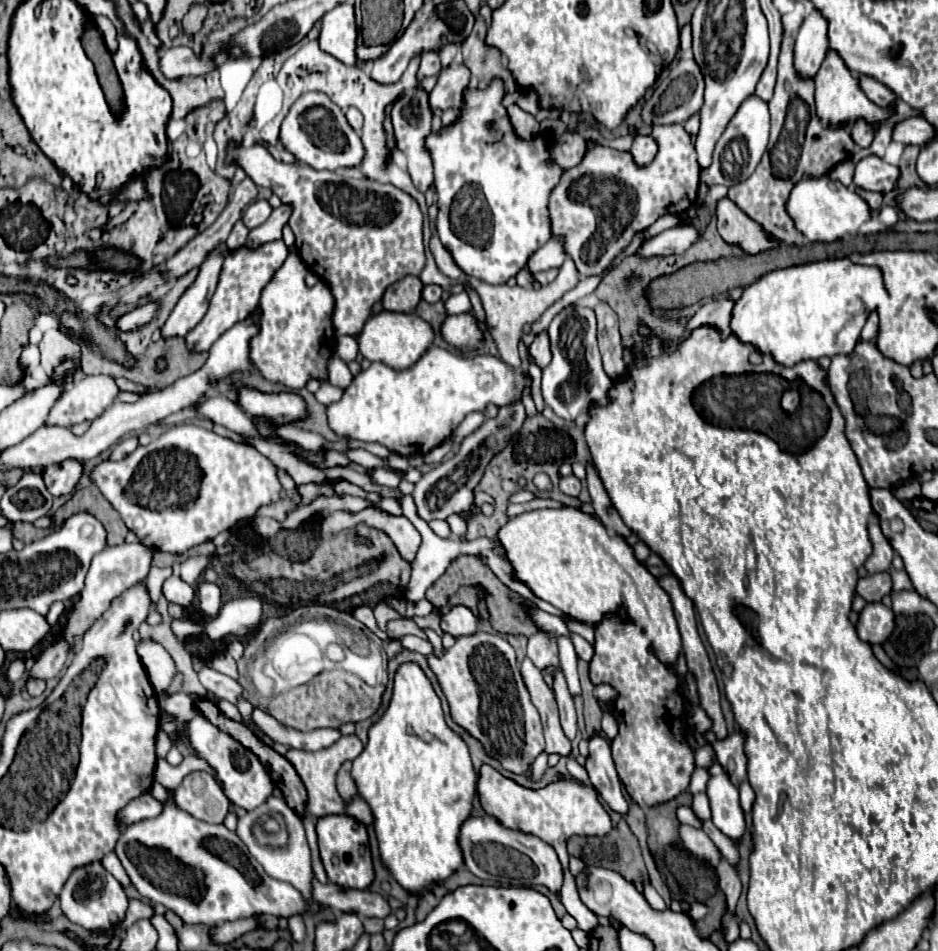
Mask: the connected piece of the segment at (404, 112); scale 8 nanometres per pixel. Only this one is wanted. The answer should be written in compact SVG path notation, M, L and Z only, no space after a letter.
M406 90L406 98L398 102L392 110L392 122L394 122L394 134L398 134L398 150L402 150L408 158L408 170L412 176L414 186L424 194L426 190L432 188L434 176L432 176L432 166L430 166L430 154L426 154L424 140L426 134L430 134L430 106L428 106L428 94L424 90Z

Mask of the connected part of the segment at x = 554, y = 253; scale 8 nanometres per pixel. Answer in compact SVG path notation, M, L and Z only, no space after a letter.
M556 236L556 238L550 238L550 242L546 242L546 246L538 248L532 256L530 256L530 262L528 262L528 270L532 274L538 274L542 270L548 270L548 268L560 268L562 262L566 258L566 252L564 252L564 238L562 236Z

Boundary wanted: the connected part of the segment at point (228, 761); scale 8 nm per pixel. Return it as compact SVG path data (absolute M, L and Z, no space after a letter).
M166 714L166 716L162 716L160 726L166 734L176 734L178 742L184 742L182 728L186 726L186 738L190 740L190 748L196 752L198 758L206 760L216 770L216 780L224 784L224 794L230 800L230 804L244 808L244 810L254 810L272 794L274 782L266 774L266 768L262 766L258 756L254 756L250 750L242 748L240 742L236 742L230 734L218 730L214 724L210 724L206 718L202 718L202 714L196 714L190 722L184 722L184 724L178 722L172 714Z

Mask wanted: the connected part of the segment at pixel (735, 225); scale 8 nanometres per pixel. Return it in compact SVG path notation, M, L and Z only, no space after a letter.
M730 198L716 202L716 216L720 236L728 244L736 244L748 254L758 254L778 246L778 242L774 242L774 238L766 238L762 228L756 222L750 222L750 218L746 218L746 214L742 214L742 210L738 210Z

